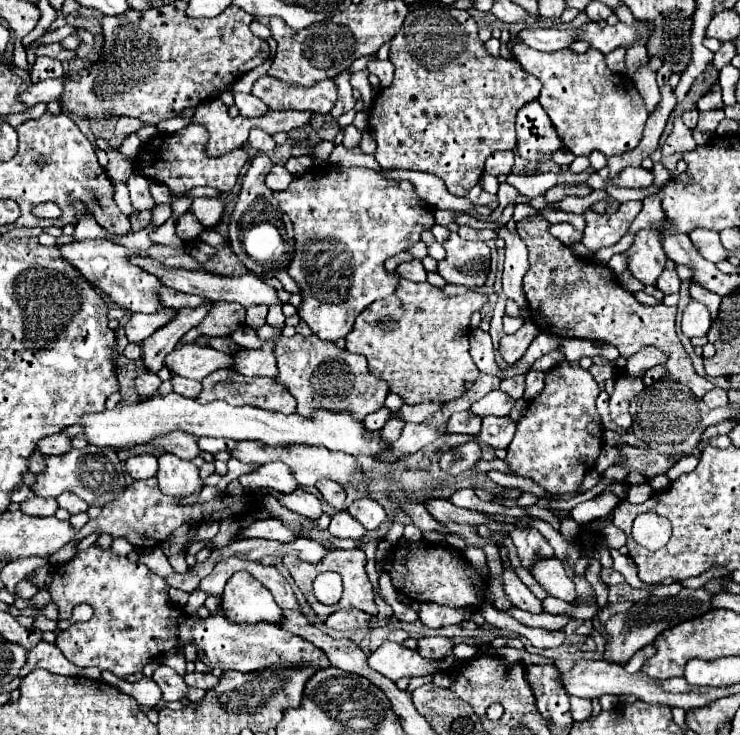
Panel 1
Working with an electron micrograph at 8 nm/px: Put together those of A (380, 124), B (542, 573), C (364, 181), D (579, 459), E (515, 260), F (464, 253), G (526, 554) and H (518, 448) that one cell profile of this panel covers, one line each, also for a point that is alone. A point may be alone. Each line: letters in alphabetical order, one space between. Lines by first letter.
A
B
C
D H
E
F
G

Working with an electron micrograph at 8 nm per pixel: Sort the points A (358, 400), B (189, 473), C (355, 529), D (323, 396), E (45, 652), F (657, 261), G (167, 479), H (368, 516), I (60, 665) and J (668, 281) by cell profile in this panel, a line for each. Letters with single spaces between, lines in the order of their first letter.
A D
B G
C
E I
F
H
J

